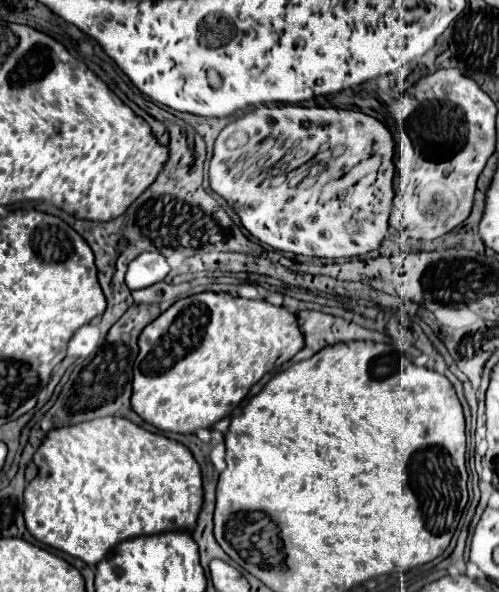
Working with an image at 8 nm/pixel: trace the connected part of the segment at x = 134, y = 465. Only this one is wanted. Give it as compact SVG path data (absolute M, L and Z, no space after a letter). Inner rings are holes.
M101 417L49 431L33 455L39 475L25 487L25 525L41 543L61 549L89 565L97 565L117 543L163 531L195 527L201 503L201 471L191 451L163 435L145 431L125 417Z

